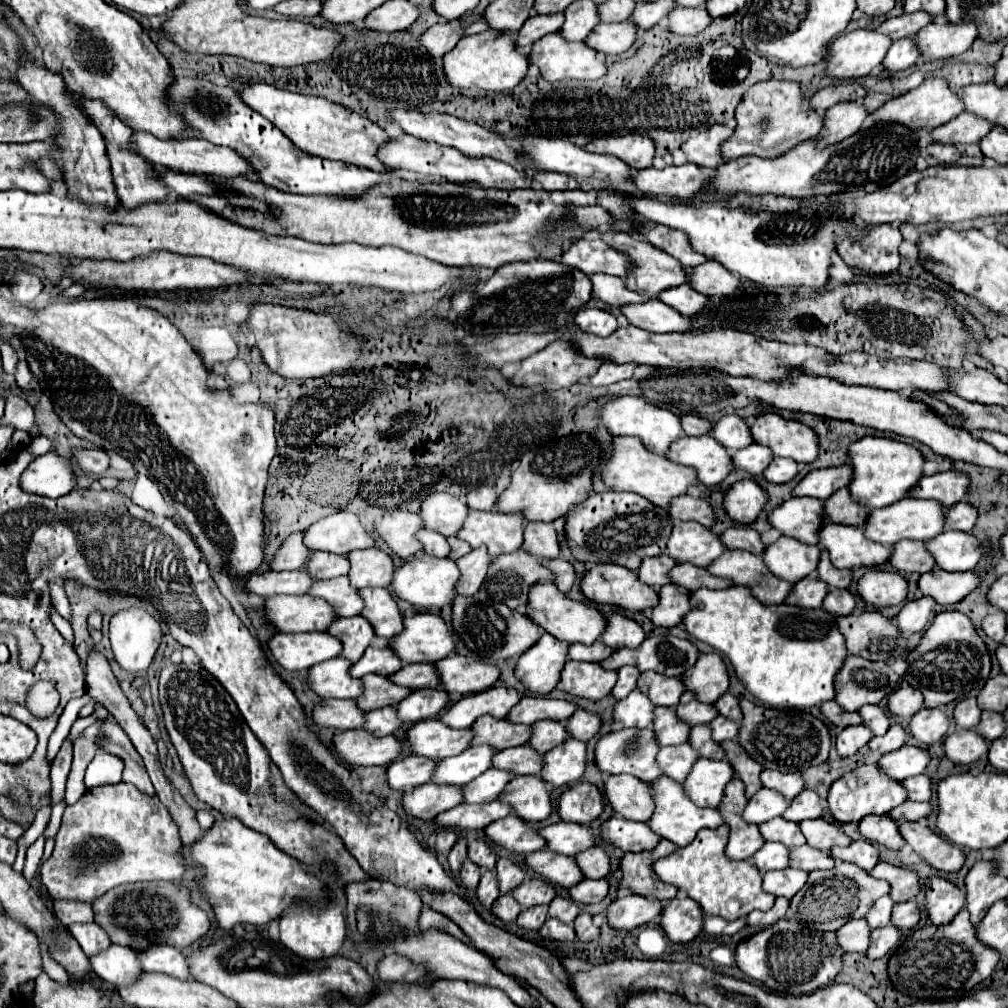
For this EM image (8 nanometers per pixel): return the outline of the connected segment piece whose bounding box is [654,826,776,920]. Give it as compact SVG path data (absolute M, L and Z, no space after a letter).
M720 826L716 830L704 828L698 832L696 840L690 846L678 848L674 854L658 860L654 864L654 872L662 882L688 890L688 896L696 900L708 916L736 920L740 916L748 916L752 910L770 910L776 896L762 890L762 872L756 870L756 864L752 860L728 858L726 844L728 826Z

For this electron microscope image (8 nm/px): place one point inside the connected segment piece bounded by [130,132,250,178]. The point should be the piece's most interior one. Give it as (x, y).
(189, 155)

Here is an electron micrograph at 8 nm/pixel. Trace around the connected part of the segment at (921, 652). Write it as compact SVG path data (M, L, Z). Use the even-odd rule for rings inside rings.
M958 610L940 612L906 660L908 672L904 674L904 680L924 694L926 708L950 704L964 696L976 696L990 678L992 668L986 642L972 626L972 620Z

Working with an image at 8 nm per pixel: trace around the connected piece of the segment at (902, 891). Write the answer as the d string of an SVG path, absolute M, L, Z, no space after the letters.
M878 862L870 874L874 878L882 878L882 880L890 882L890 886L892 886L890 896L894 902L908 902L922 890L920 876L910 868L894 866L888 862Z

